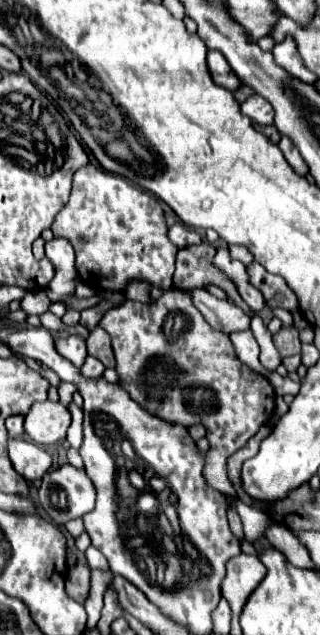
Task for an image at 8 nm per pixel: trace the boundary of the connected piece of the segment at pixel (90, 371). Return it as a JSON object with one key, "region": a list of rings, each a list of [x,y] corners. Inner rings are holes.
{"region":[[[91,355],[87,357],[85,365],[81,367],[81,373],[85,373],[85,377],[101,377],[103,371],[105,371],[105,365],[99,359],[91,357]]]}

